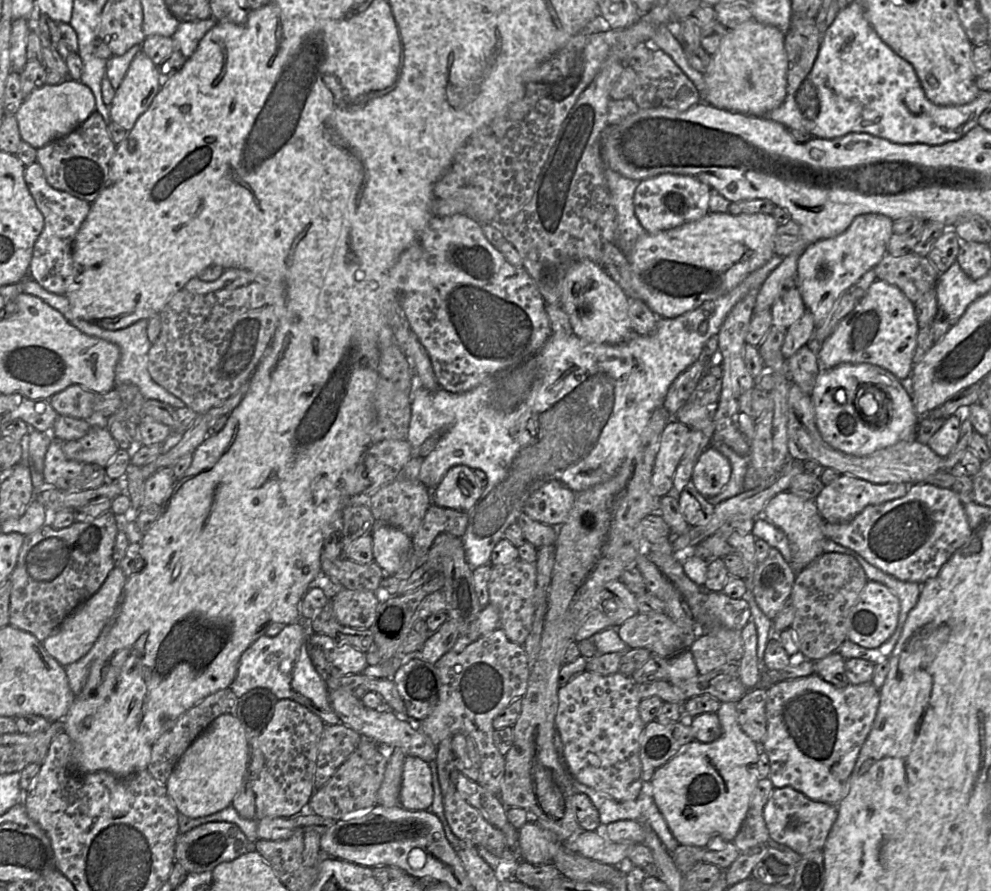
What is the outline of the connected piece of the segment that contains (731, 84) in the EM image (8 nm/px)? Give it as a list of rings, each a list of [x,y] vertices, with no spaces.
[[[750,19],[723,37],[704,73],[704,102],[730,112],[765,117],[778,108],[787,95],[789,67],[785,33],[778,28]]]

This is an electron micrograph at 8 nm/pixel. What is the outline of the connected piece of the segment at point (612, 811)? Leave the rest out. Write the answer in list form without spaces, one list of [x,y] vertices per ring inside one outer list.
[[[577,781],[574,782],[574,788],[577,793],[586,794],[597,808],[601,827],[619,820],[633,820],[640,823],[645,830],[653,830],[669,852],[680,845],[672,835],[648,789],[643,790],[634,800],[619,801],[609,794]]]

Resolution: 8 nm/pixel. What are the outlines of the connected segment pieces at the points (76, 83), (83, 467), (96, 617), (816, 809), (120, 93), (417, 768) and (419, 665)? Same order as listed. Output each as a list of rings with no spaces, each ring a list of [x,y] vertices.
[[[66,78],[60,84],[45,83],[43,86],[34,89],[23,100],[15,116],[22,140],[38,149],[75,130],[95,110],[95,97],[91,89],[80,80]]]
[[[53,437],[45,455],[43,479],[46,486],[55,486],[65,492],[75,492],[97,488],[107,481],[107,476],[105,467],[68,458],[63,451],[63,442]]]
[[[115,566],[108,574],[99,590],[79,604],[61,623],[55,632],[47,637],[42,645],[45,651],[63,667],[85,656],[98,639],[102,629],[113,615],[127,577],[122,569]]]
[[[790,786],[774,788],[763,812],[770,839],[788,846],[800,855],[823,849],[837,819],[837,806],[819,802]]]
[[[140,50],[116,89],[109,106],[110,120],[130,131],[161,88],[158,66]]]
[[[407,755],[403,765],[399,805],[407,810],[428,810],[433,802],[432,770],[427,761]]]
[[[414,657],[401,665],[392,679],[405,704],[405,717],[422,720],[434,710],[440,681],[435,663]]]

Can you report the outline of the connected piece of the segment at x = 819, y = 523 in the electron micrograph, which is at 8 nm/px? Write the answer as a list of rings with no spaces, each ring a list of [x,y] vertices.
[[[786,490],[776,494],[765,504],[763,517],[786,535],[791,551],[789,564],[795,573],[806,568],[823,553],[823,545],[827,537],[823,533],[824,520],[814,501],[802,499]]]

